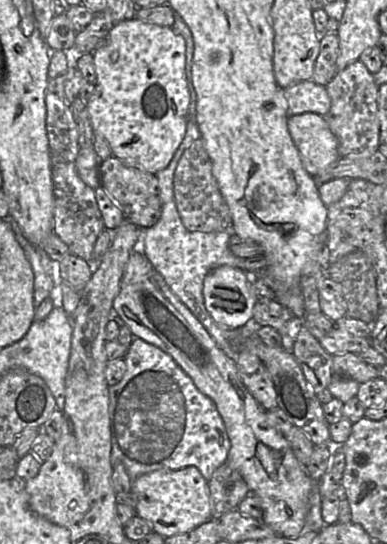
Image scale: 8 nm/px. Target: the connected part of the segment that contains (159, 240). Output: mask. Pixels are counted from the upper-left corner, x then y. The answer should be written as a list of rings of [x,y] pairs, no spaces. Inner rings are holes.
[[[189,109],[187,113],[187,125],[186,125],[186,132],[185,136],[179,145],[177,151],[175,152],[171,162],[169,165],[159,171],[156,174],[158,179],[159,189],[160,189],[160,197],[162,202],[162,212],[159,220],[155,225],[150,228],[142,229],[142,242],[140,242],[140,249],[145,257],[149,260],[153,268],[159,272],[162,277],[164,278],[165,282],[171,289],[171,291],[178,297],[178,299],[189,309],[189,311],[193,314],[193,316],[202,324],[211,338],[214,340],[218,348],[220,348],[226,355],[231,357],[235,361],[235,356],[237,356],[237,347],[238,345],[245,339],[249,337],[255,336],[257,330],[261,327],[258,323],[254,320],[249,320],[244,326],[239,329],[227,329],[219,326],[215,323],[212,317],[207,312],[204,299],[203,299],[203,281],[205,276],[211,270],[219,267],[219,266],[230,266],[235,268],[242,268],[242,262],[245,261],[244,258],[236,257],[231,253],[229,250],[229,239],[232,235],[234,235],[234,229],[232,226],[227,227],[224,231],[221,232],[191,232],[188,231],[180,218],[180,215],[176,208],[176,203],[174,200],[173,194],[173,180],[174,180],[174,172],[181,158],[183,152],[198,138],[200,138],[200,131],[196,122],[196,118],[189,117]]]

